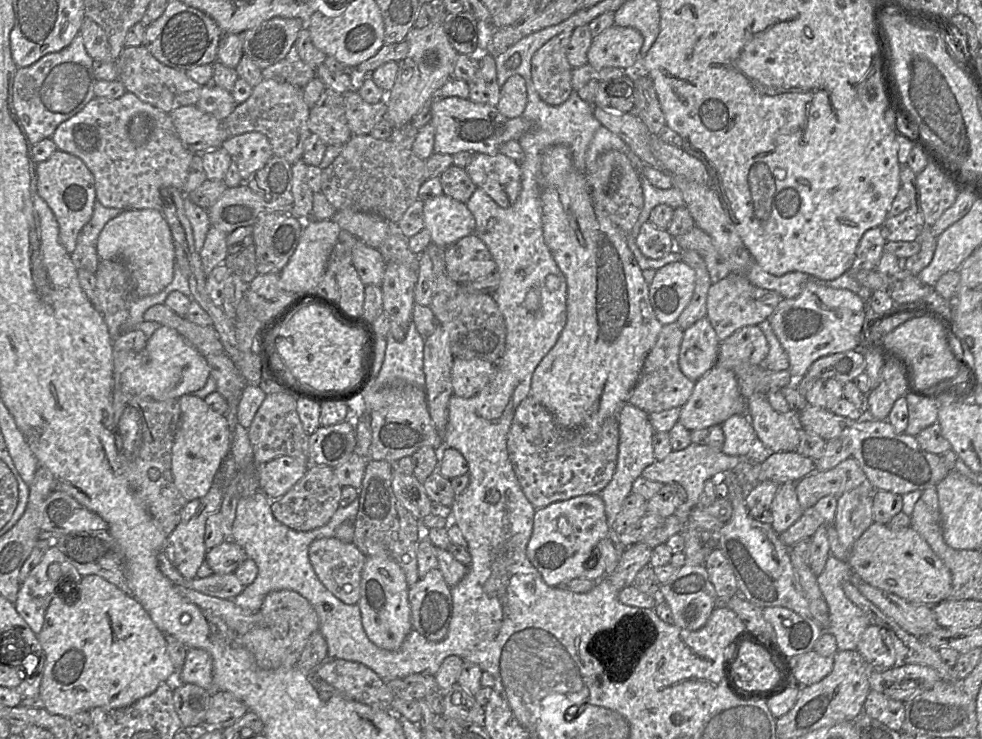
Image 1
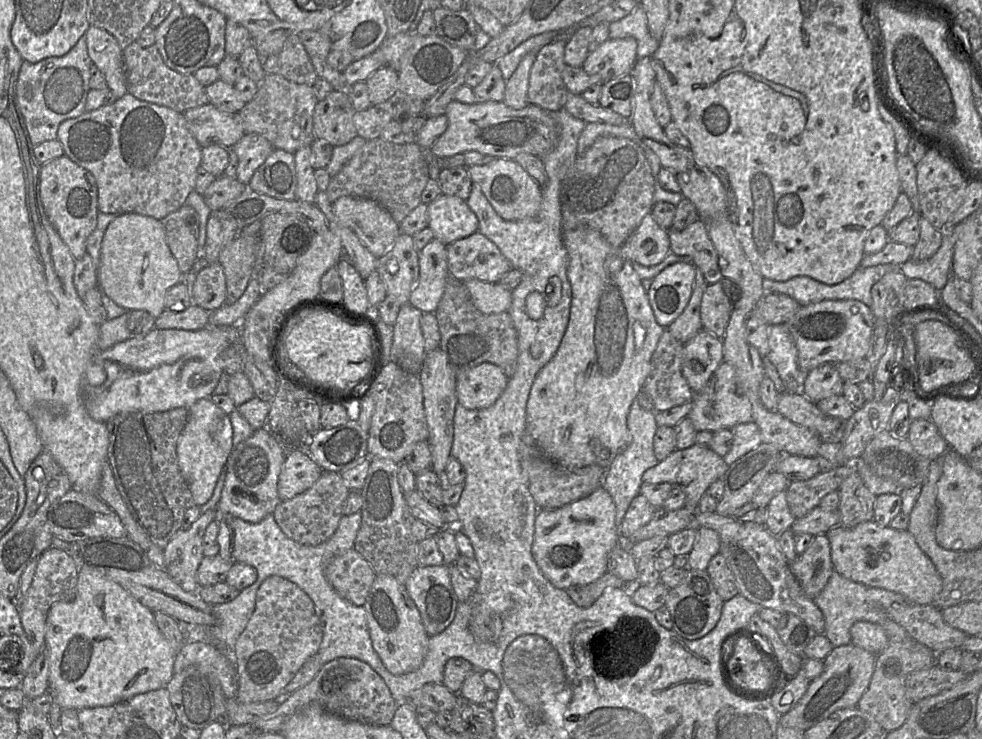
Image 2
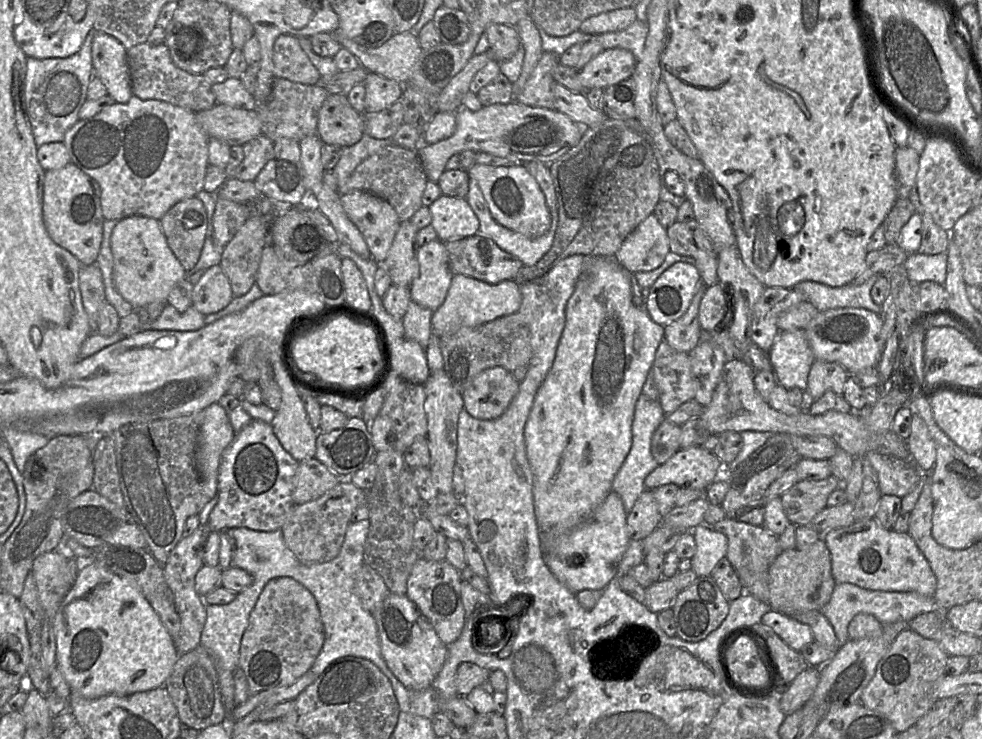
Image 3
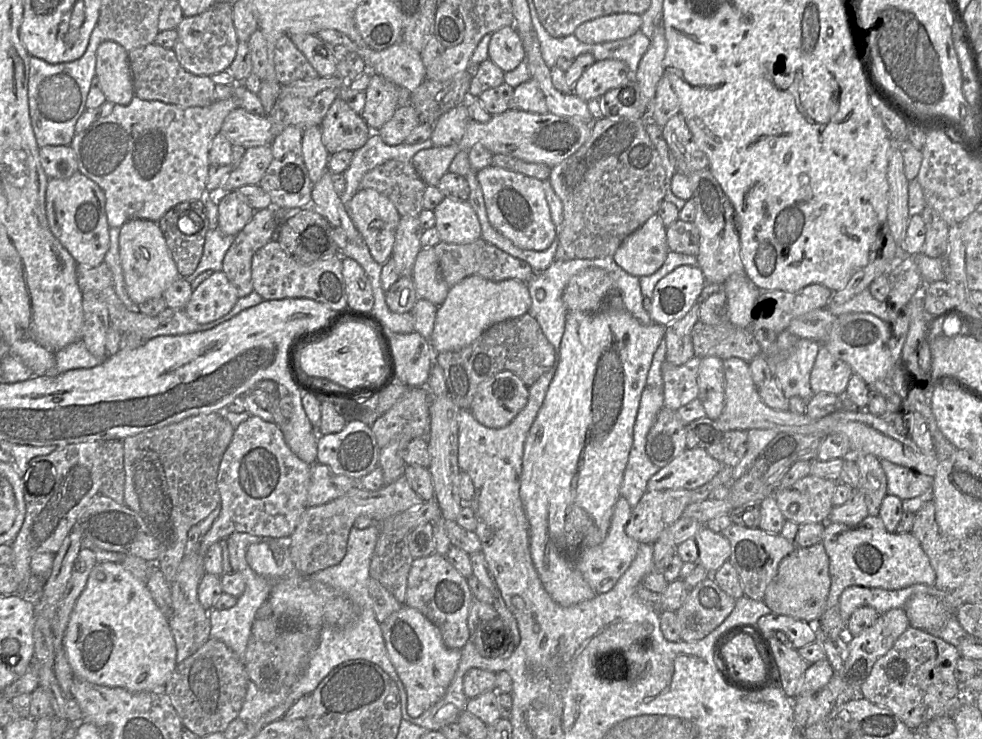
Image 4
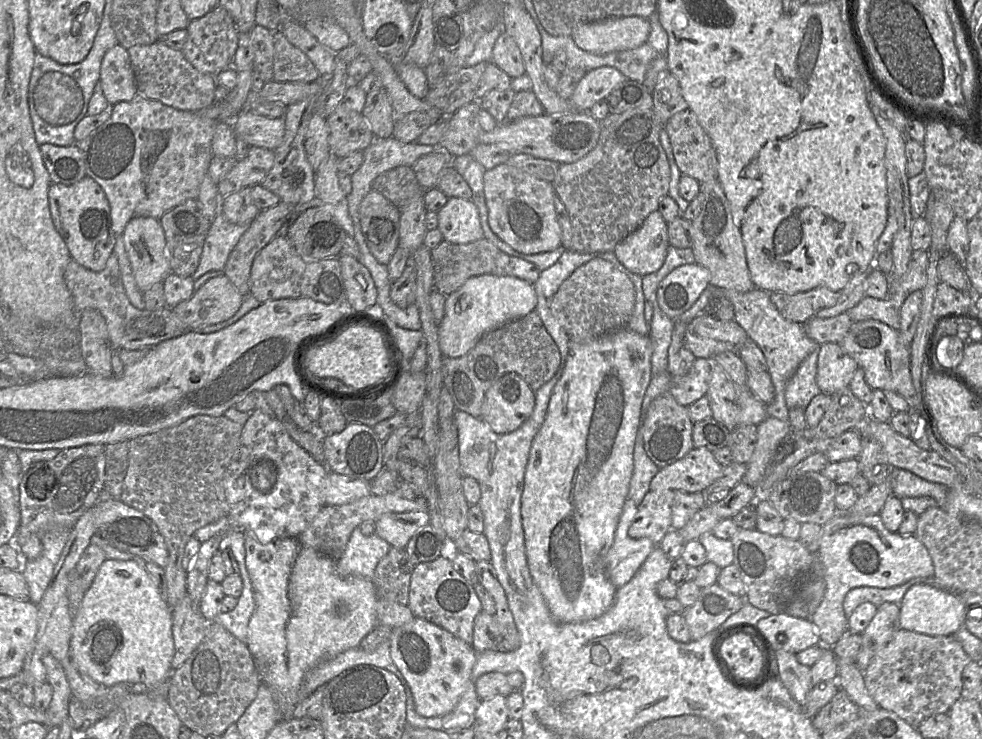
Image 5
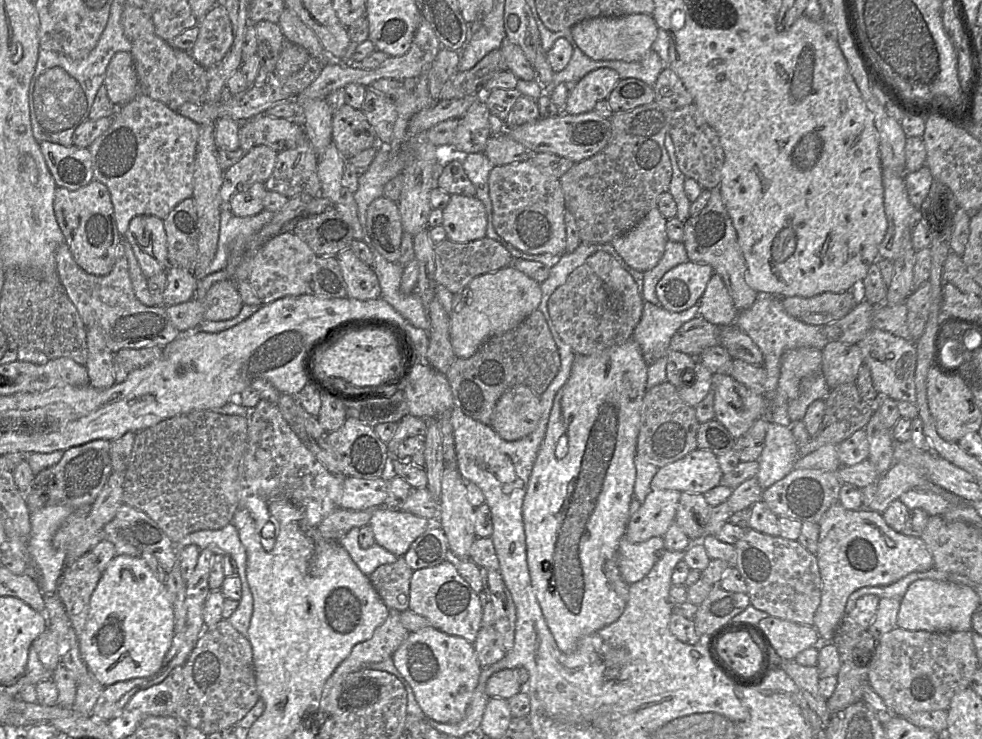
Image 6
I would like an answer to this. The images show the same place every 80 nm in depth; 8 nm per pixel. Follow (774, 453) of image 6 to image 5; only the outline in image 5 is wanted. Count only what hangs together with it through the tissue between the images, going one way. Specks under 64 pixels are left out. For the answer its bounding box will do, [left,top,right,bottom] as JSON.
[742,417,790,487]

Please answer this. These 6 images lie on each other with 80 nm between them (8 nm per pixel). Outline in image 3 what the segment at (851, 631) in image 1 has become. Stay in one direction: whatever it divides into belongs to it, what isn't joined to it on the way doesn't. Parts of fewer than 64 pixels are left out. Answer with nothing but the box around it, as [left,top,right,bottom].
[821,583,944,645]

